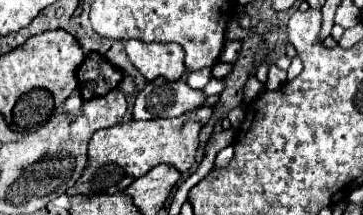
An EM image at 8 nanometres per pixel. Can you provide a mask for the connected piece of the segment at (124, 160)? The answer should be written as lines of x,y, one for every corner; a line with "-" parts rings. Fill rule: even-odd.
200,107
196,113
186,113
176,119
152,119
152,121
130,121
118,123
114,127
96,131
88,143
90,163
86,165
82,177
68,191
68,195
82,193
118,193
124,191
134,179
146,175
152,167
160,163
174,165
180,173
186,173
196,163
196,149
200,145
200,129
212,117
212,107

